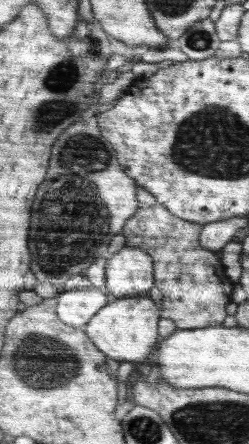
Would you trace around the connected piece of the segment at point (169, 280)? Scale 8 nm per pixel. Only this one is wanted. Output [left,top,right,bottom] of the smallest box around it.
[125,189,232,329]

